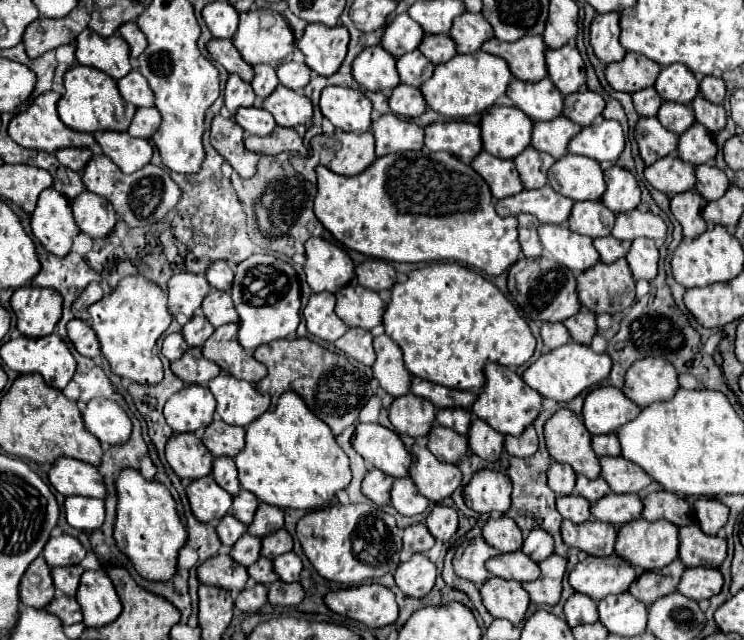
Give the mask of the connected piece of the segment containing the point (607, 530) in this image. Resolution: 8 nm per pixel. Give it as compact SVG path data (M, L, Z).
M563 520L561 524L563 542L567 546L579 548L593 556L609 556L615 552L615 540L617 530L615 526L599 520L587 520L583 524L573 524L569 520Z

